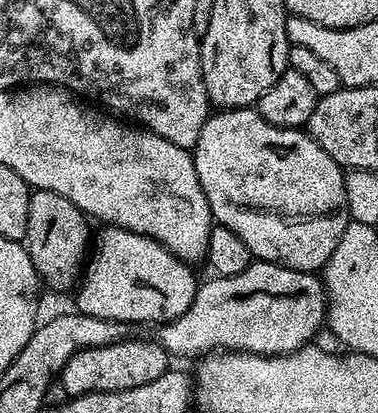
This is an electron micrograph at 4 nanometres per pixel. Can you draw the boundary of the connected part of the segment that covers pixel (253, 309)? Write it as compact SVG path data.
M254 260L247 268L240 270L240 274L232 274L231 276L214 276L210 280L202 280L199 283L196 294L192 298L192 306L188 306L188 310L184 310L184 314L180 314L180 318L169 320L167 324L161 325L157 329L156 339L161 344L162 349L171 357L177 356L194 356L193 358L201 358L209 356L215 352L251 352L257 356L286 356L289 352L295 352L298 348L305 348L311 343L310 340L318 331L323 331L326 324L326 286L321 279L313 272L301 272L300 270L292 270L284 264L269 264L266 260Z

